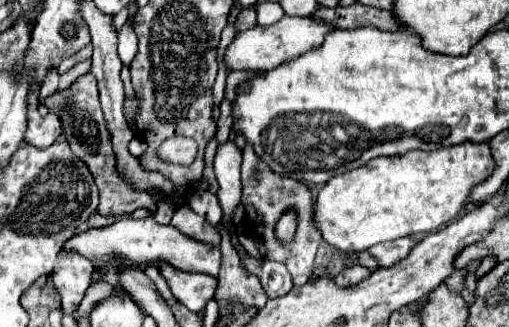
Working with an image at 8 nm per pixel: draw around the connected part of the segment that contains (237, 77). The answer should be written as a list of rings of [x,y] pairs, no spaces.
[[[229,72],[229,74],[227,74],[227,84],[225,84],[225,98],[227,98],[227,100],[235,100],[235,90],[237,90],[237,86],[239,86],[243,80],[247,80],[251,74],[255,74],[255,72]]]

